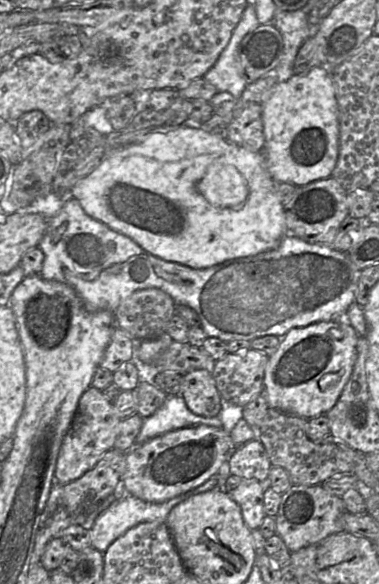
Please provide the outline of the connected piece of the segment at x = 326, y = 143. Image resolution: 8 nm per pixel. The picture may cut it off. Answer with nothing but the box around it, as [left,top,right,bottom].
[262,67,340,187]

